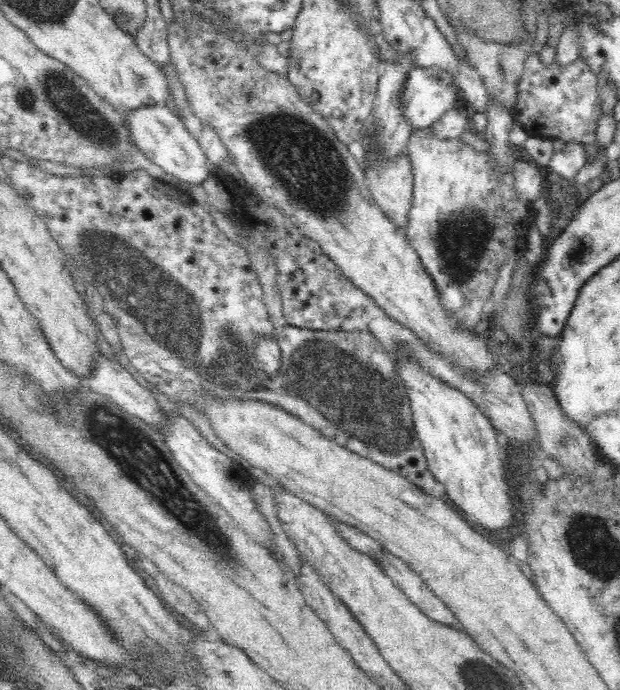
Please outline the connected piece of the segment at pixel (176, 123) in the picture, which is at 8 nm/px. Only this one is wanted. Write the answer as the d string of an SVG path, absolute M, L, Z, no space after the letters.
M152 106L149 109L138 110L130 116L128 122L137 148L154 164L161 166L178 180L186 182L189 187L197 186L200 189L201 184L208 180L208 176L213 175L211 171L213 166L200 142L186 129L180 116L170 107Z

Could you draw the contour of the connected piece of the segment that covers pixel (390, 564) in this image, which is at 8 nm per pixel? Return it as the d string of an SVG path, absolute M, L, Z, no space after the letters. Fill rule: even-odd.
M389 554L388 560L381 563L394 582L408 595L414 605L424 611L428 617L437 622L453 627L457 631L466 632L458 617L448 608L441 598L438 598L430 587L403 560Z

